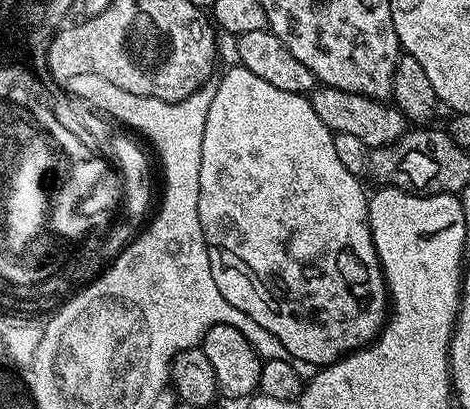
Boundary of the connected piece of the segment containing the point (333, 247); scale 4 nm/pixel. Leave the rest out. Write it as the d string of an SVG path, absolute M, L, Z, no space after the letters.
M235 67L221 81L215 82L216 94L210 103L210 111L206 111L206 131L202 131L202 167L198 171L198 219L202 223L204 242L208 244L210 255L210 271L214 275L214 283L218 283L218 291L222 291L226 303L230 307L238 307L238 311L246 311L250 319L255 319L266 331L278 335L282 347L286 347L289 357L306 359L306 363L314 363L318 367L332 365L345 353L362 349L375 341L390 312L390 290L384 283L384 273L380 269L380 260L372 242L372 232L368 226L368 199L364 193L361 178L350 175L346 166L338 160L334 151L333 132L314 115L311 100L303 93L281 91L266 83L266 79L258 79L254 71L246 71L243 67Z

